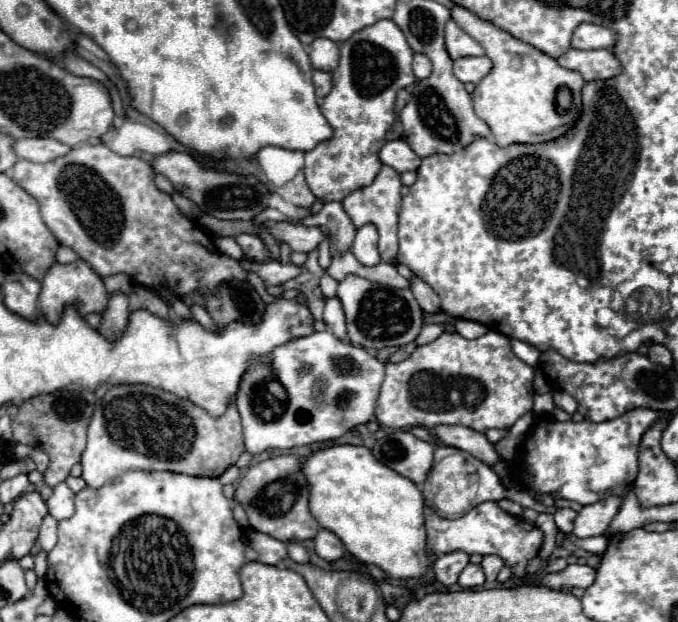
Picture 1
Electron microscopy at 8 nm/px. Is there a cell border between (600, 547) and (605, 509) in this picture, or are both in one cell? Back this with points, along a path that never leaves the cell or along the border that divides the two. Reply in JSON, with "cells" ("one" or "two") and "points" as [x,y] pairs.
{"cells":"two","points":[[572,532],[575,536],[579,537],[580,539],[604,535]]}

